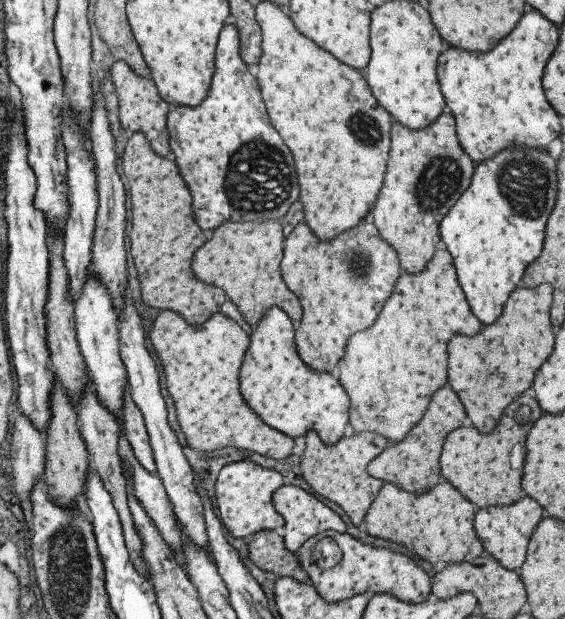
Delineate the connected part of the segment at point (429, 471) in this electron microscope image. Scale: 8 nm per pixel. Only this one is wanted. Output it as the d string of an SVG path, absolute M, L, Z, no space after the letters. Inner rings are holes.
M448 386L440 388L436 396L432 396L422 420L412 428L412 432L408 432L408 436L404 436L402 442L390 443L378 456L370 460L367 464L367 473L382 482L392 482L406 492L414 492L414 494L428 492L432 486L436 486L442 480L438 474L440 446L446 434L458 428L462 420L464 420L464 410L456 394Z

